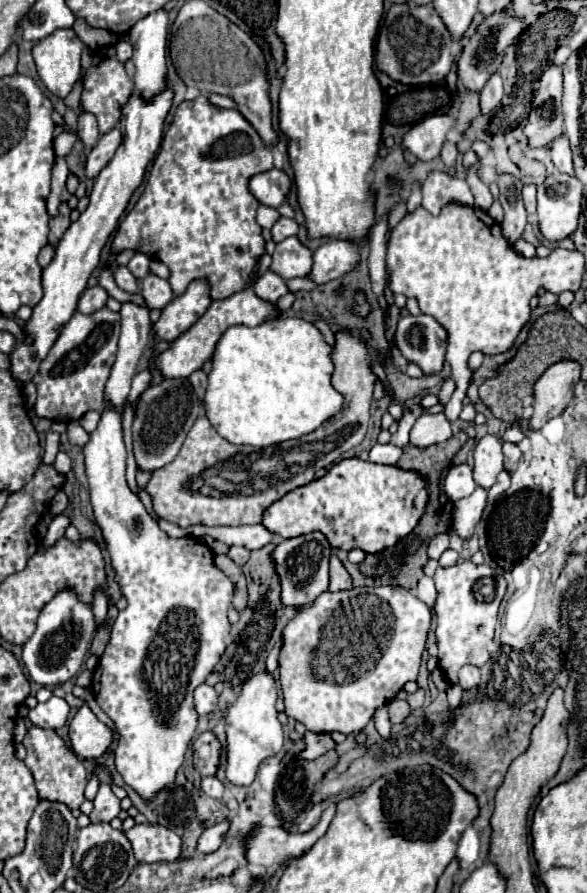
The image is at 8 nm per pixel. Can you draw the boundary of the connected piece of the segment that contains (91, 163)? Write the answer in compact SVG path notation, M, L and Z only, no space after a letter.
M118 128L106 132L100 136L96 148L88 154L88 162L86 162L86 176L90 178L96 178L100 174L100 170L112 160L116 148L120 146L122 142L122 134Z

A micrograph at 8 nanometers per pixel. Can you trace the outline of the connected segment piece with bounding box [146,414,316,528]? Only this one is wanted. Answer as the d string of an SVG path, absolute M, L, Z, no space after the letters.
M202 414L196 424L192 426L192 430L186 436L186 442L182 446L182 450L178 452L178 456L174 458L174 462L170 462L168 466L152 472L152 478L146 486L148 494L152 496L154 502L154 512L168 520L178 524L180 528L188 528L194 524L204 524L204 526L242 526L242 524L260 524L262 522L262 514L264 510L276 502L278 498L282 498L284 494L288 494L290 490L304 486L308 482L314 480L314 472L316 472L316 464L308 466L302 474L296 474L284 482L280 482L278 486L270 486L262 492L250 494L250 496L204 496L200 492L192 492L190 484L196 476L200 476L206 468L214 466L214 464L223 463L236 454L248 450L244 446L236 446L230 444L228 440L224 440L222 436L218 436L218 432L214 432L210 420Z

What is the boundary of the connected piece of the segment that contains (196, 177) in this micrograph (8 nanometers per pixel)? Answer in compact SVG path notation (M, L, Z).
M206 96L182 102L164 134L142 196L116 230L112 254L134 250L152 260L164 262L170 270L168 282L176 296L186 292L190 282L202 278L210 284L212 300L228 298L230 294L244 290L254 274L258 258L266 252L262 228L256 224L256 210L260 202L252 196L248 184L252 176L268 172L270 168L274 168L272 152L262 142L256 128L238 110L218 108Z

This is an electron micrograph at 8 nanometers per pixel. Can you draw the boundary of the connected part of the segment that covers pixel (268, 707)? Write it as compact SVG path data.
M266 668L252 674L250 680L242 686L236 702L228 708L226 714L226 734L228 734L228 756L226 756L226 778L236 786L248 786L256 778L256 770L262 760L280 752L284 742L282 724L276 710L278 698L278 680Z

